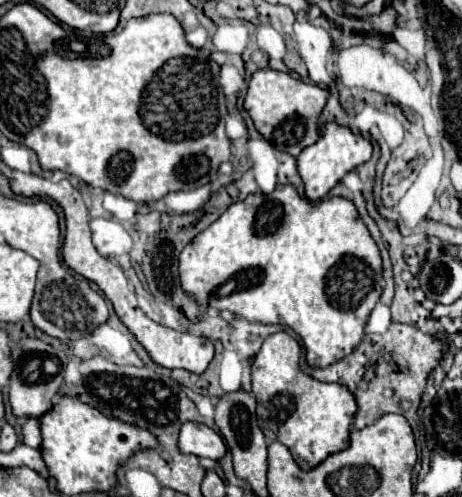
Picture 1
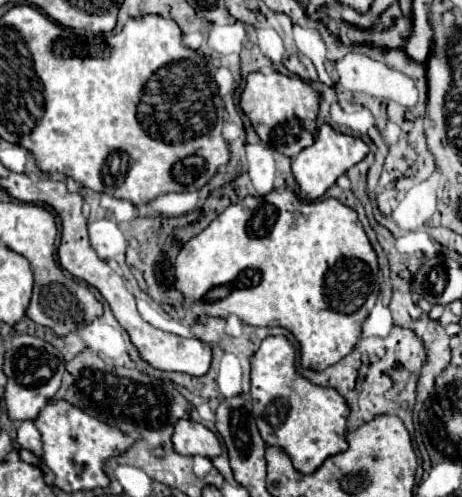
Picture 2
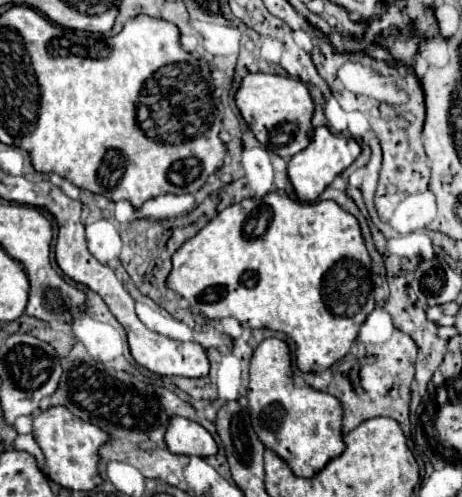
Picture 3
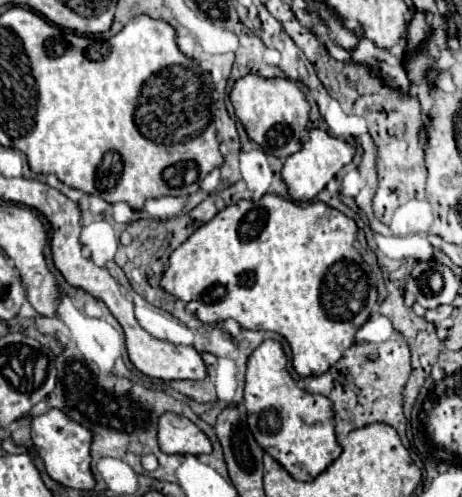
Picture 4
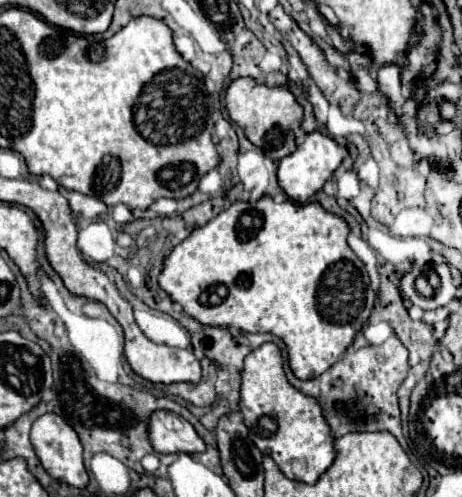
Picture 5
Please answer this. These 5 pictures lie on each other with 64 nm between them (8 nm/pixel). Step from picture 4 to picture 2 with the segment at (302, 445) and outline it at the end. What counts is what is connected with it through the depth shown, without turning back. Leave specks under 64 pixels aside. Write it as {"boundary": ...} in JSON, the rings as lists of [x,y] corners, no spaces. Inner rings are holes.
{"boundary":[[[268,336],[252,356],[252,414],[270,446],[280,446],[298,472],[314,472],[328,456],[348,448],[346,420],[348,402],[328,386],[312,384],[296,372],[296,346],[286,336]]]}

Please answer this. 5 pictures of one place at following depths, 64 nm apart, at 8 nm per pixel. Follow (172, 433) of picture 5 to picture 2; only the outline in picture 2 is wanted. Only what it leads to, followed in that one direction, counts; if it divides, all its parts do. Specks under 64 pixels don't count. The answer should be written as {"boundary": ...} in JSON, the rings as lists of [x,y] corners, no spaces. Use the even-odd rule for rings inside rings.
{"boundary":[[[192,420],[176,422],[172,442],[178,454],[204,456],[204,458],[216,458],[222,454],[222,444],[218,436],[212,430],[208,430],[204,424],[198,424]]]}

